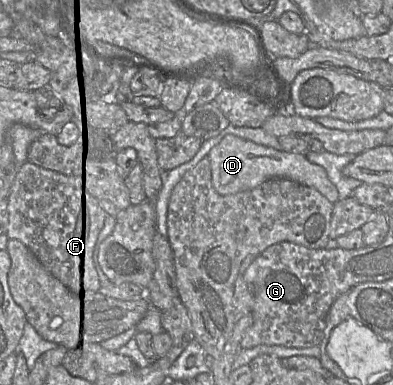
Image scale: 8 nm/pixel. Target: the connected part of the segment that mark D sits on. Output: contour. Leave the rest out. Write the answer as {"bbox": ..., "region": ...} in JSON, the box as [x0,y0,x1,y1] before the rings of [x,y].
{"bbox":[208,134,340,205],"region":[[[228,134],[209,151],[208,158],[211,163],[212,183],[220,195],[233,195],[253,189],[269,179],[284,178],[316,189],[333,205],[340,200],[337,188],[329,180],[326,171],[302,154],[276,150]]]}

